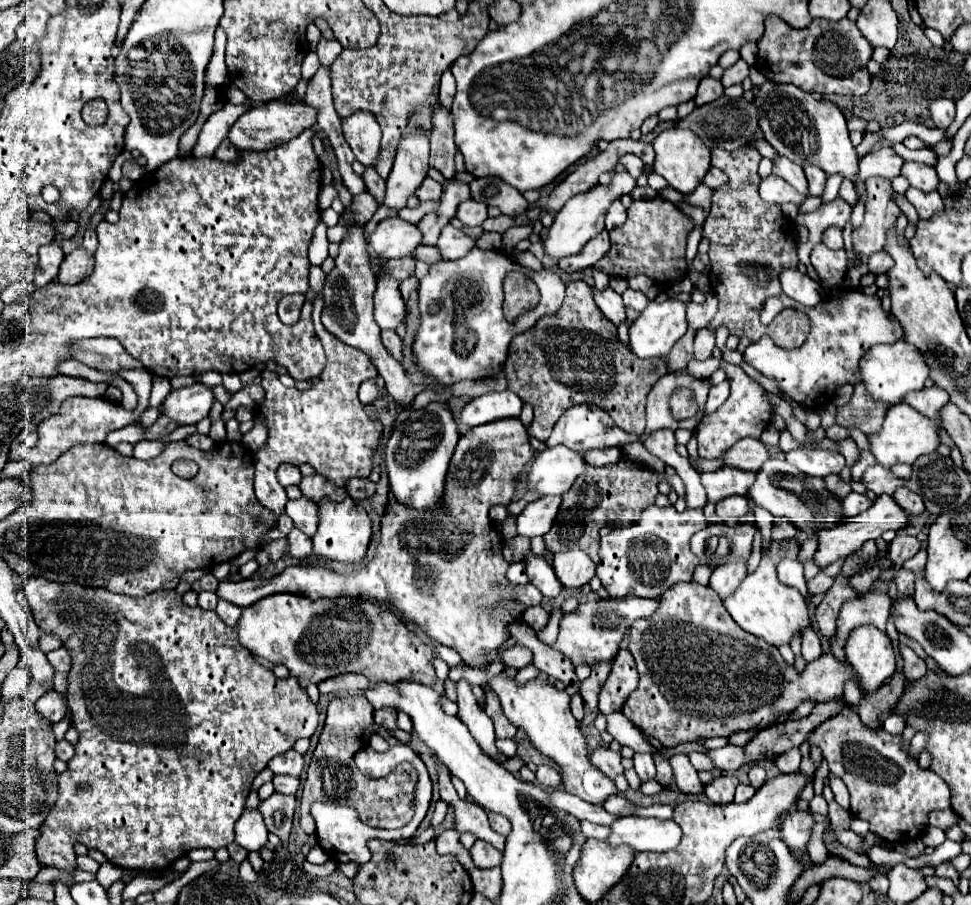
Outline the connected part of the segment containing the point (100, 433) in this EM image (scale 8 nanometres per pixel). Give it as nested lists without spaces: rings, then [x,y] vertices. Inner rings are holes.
[[[72,396],[68,400],[62,402],[60,412],[46,418],[44,422],[40,422],[38,426],[38,444],[34,448],[30,448],[28,452],[20,452],[10,450],[10,458],[12,460],[28,460],[32,466],[38,464],[52,464],[60,454],[64,454],[66,450],[70,450],[76,444],[102,444],[106,442],[106,436],[114,430],[120,430],[128,424],[136,424],[138,416],[136,412],[130,412],[126,408],[122,408],[118,402],[112,402],[108,398],[84,398],[84,396]]]

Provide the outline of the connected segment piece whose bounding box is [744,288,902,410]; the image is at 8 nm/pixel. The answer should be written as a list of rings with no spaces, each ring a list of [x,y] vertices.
[[[840,288],[836,292],[828,292],[824,300],[812,308],[798,304],[786,294],[772,296],[762,306],[760,322],[764,326],[770,324],[774,316],[786,308],[796,308],[808,314],[812,330],[804,344],[800,348],[786,350],[776,346],[770,336],[762,336],[758,342],[746,348],[744,360],[766,378],[776,380],[782,394],[808,410],[820,410],[832,404],[836,390],[842,384],[860,382],[858,362],[868,348],[872,348],[874,344],[892,344],[902,338],[900,324],[896,320],[888,320],[886,312],[880,306],[880,300],[876,296],[866,296],[854,288]]]

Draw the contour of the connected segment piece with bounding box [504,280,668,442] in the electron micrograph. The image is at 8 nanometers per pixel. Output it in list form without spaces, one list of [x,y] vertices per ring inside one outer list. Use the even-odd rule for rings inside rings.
[[[568,282],[566,298],[562,306],[554,314],[542,316],[530,330],[512,338],[508,360],[504,364],[504,372],[508,378],[508,388],[512,388],[524,402],[534,406],[534,420],[528,426],[528,432],[538,440],[546,442],[558,418],[576,404],[596,404],[604,412],[610,414],[616,426],[630,434],[644,432],[644,404],[652,386],[658,382],[662,374],[666,374],[664,360],[640,360],[634,352],[630,352],[618,338],[616,326],[600,312],[592,298],[592,288],[586,282]]]

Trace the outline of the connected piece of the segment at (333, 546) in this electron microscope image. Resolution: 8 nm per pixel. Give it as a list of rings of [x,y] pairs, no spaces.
[[[344,498],[342,502],[334,500],[320,500],[318,502],[318,514],[320,524],[316,534],[312,536],[314,548],[312,554],[324,560],[340,560],[340,562],[360,562],[366,554],[366,548],[372,538],[372,520],[368,518],[366,510],[358,504],[354,504],[352,498]]]

